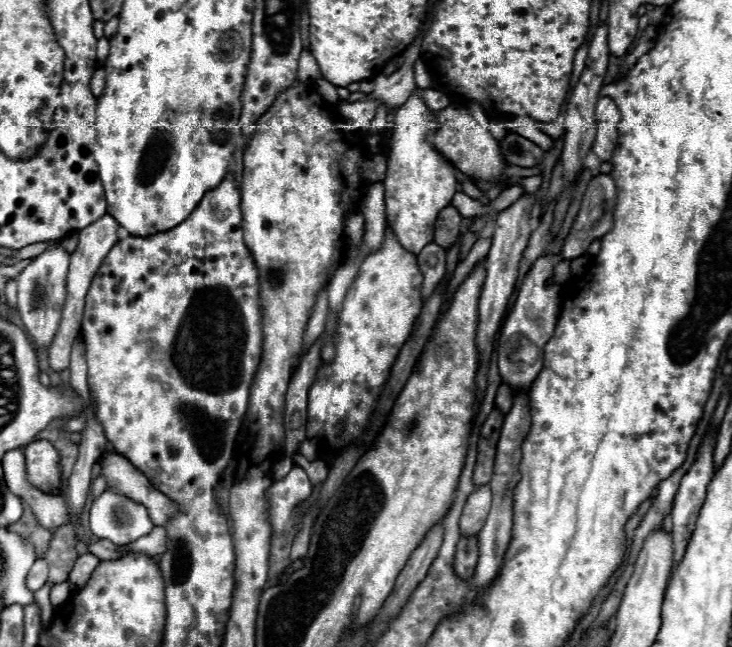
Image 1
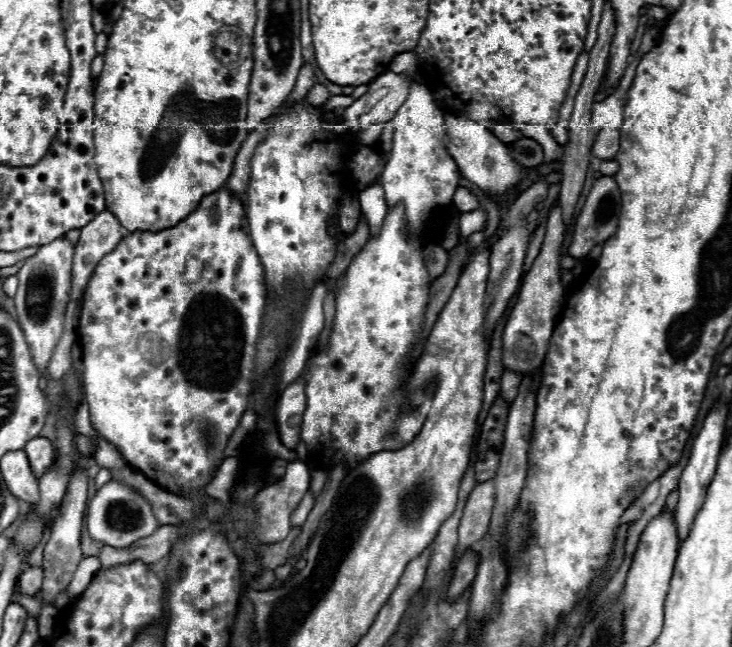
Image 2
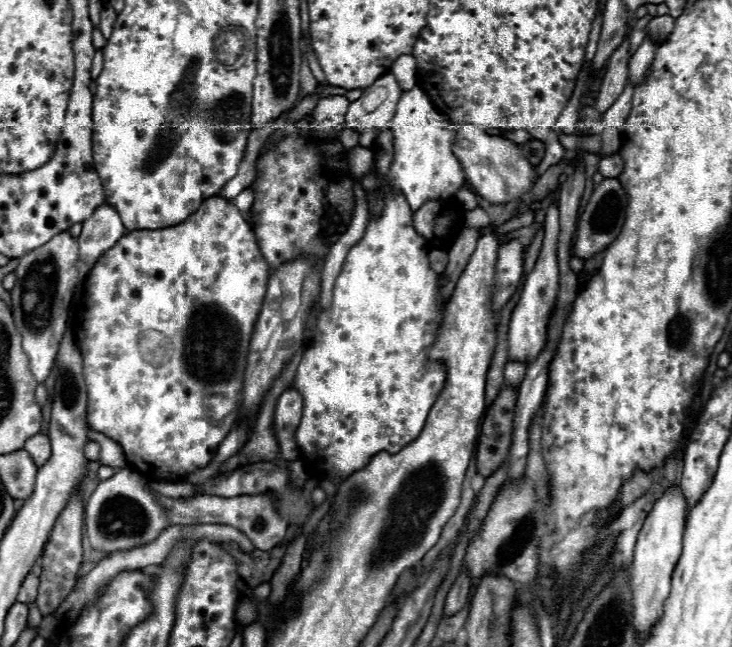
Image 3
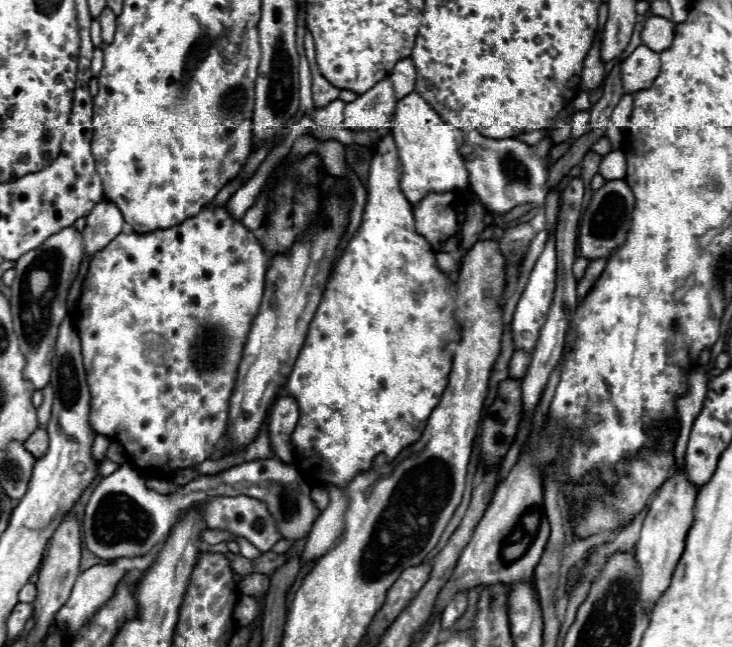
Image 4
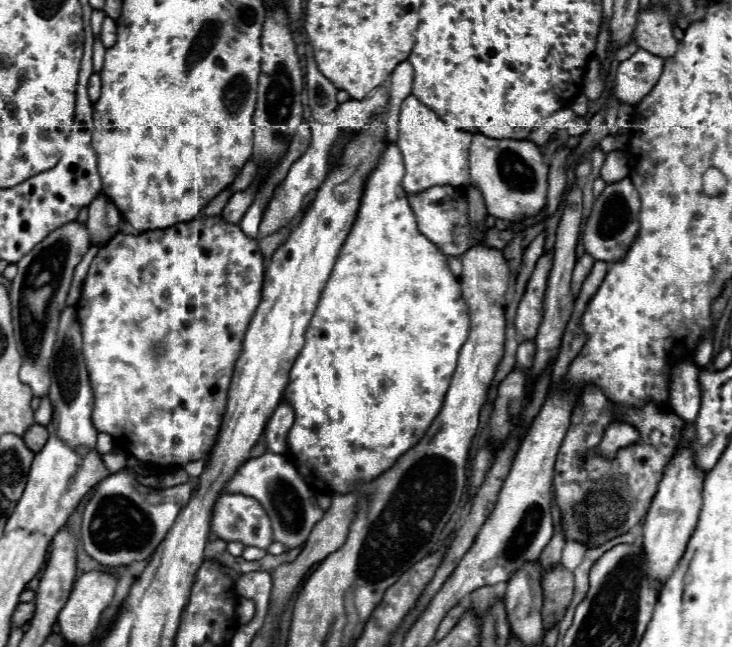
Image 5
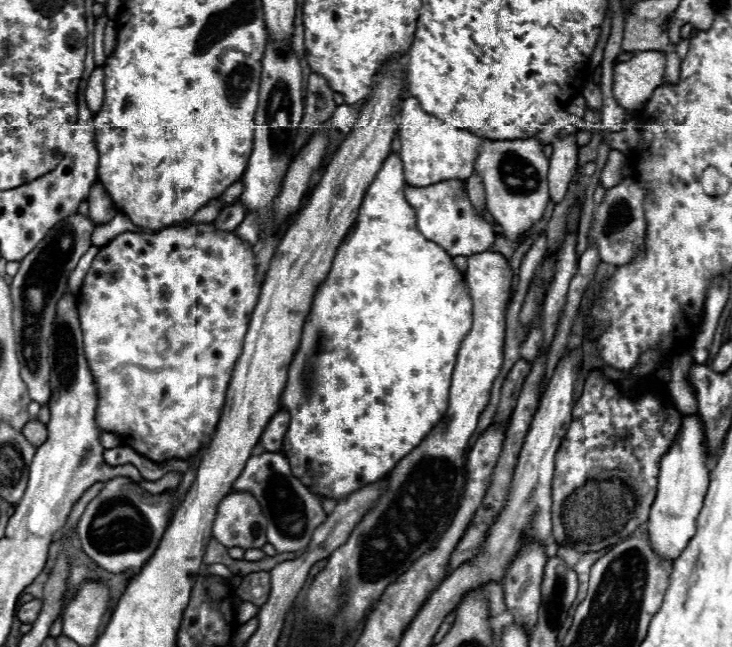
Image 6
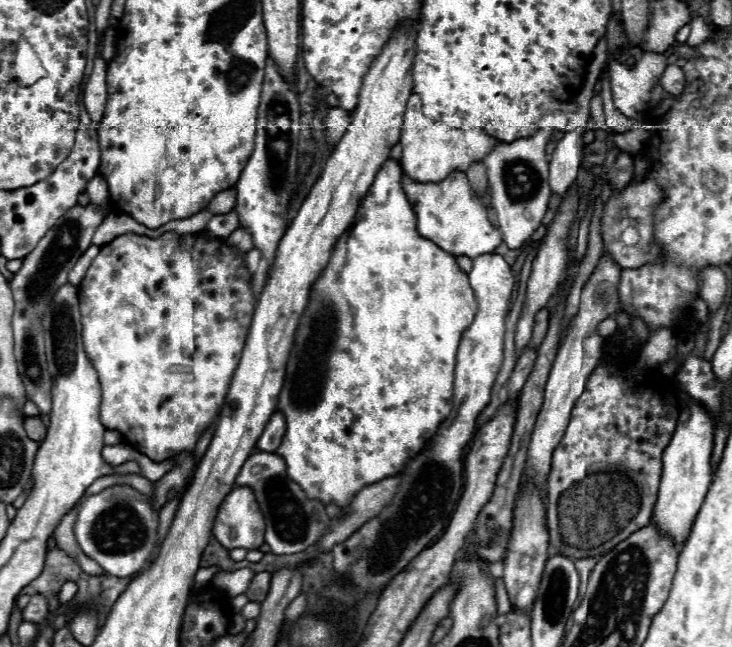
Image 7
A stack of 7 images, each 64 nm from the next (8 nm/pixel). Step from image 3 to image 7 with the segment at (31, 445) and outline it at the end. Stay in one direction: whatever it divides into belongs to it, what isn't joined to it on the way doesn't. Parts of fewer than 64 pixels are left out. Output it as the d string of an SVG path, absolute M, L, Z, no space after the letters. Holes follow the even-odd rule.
M40 416L26 418L24 420L24 430L26 430L28 438L34 440L34 442L42 442L44 436L46 436L46 424L40 420Z

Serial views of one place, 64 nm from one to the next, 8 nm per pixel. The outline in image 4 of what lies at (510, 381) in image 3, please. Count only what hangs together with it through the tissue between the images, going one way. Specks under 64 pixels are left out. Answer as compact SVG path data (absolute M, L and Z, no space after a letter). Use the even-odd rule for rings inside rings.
M516 352L510 360L510 366L508 366L508 376L510 378L518 378L522 380L526 376L526 370L528 370L528 364L530 364L532 356L528 352Z

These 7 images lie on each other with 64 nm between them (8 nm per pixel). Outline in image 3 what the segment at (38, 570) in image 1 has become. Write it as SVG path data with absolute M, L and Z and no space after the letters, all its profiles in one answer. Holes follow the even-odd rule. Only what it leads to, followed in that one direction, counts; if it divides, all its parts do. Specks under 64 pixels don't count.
M28 574L20 586L20 592L18 592L18 600L20 602L34 602L36 600L36 592L38 592L38 584L40 584L40 578L36 574Z

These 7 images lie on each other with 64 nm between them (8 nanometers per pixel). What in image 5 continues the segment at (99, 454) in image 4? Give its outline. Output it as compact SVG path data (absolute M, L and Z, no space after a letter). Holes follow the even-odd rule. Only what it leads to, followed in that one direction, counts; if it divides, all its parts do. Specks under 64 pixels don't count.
M98 433L96 450L100 455L109 453L114 447L114 438L106 433Z

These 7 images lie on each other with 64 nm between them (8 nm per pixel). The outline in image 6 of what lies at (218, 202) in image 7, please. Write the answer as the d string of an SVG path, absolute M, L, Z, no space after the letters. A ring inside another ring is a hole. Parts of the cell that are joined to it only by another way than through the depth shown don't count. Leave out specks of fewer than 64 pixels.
M240 178L238 182L234 182L234 184L232 184L224 194L222 194L222 200L226 202L226 206L230 206L230 204L240 196L240 194L242 194L242 178Z

